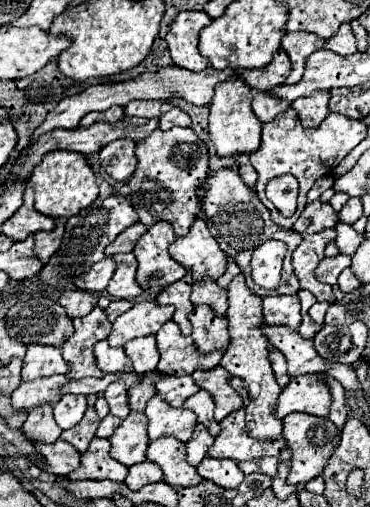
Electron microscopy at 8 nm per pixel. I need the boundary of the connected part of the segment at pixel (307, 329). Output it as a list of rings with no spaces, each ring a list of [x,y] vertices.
[[[304,315],[304,317],[302,317],[302,325],[300,325],[298,333],[300,333],[304,339],[306,339],[306,337],[308,337],[308,339],[312,339],[312,337],[314,337],[318,331],[320,331],[320,327],[312,323],[310,315]]]

